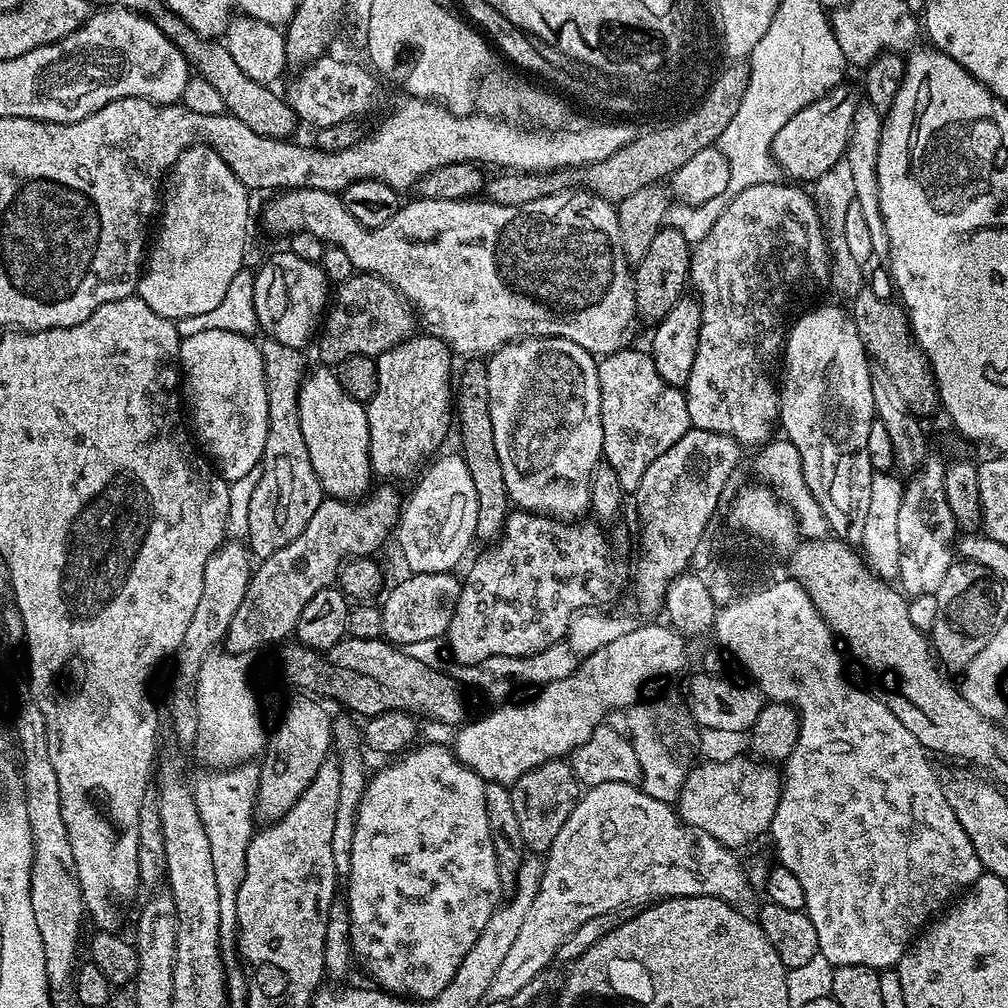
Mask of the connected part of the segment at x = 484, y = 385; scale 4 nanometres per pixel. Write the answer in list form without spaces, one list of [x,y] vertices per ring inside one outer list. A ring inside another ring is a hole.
[[[468,358],[463,361],[464,369],[458,372],[458,424],[460,420],[459,455],[470,470],[474,490],[478,494],[478,526],[476,540],[488,546],[500,539],[504,523],[510,511],[510,501],[506,490],[506,478],[502,474],[502,461],[494,446],[494,426],[490,426],[490,386],[488,366],[483,359]],[[460,376],[460,384],[459,384]],[[460,408],[460,416],[459,416]]]

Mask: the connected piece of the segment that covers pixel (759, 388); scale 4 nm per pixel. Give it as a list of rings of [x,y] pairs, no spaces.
[[[777,182],[775,184],[755,184],[746,190],[742,190],[737,196],[729,199],[728,205],[722,210],[722,214],[714,222],[714,226],[710,226],[706,236],[692,248],[692,261],[688,266],[688,278],[691,287],[696,287],[697,293],[695,292],[695,295],[700,302],[702,326],[698,330],[698,350],[694,354],[694,370],[690,370],[690,378],[686,385],[690,425],[698,430],[729,435],[741,446],[747,446],[747,444],[763,446],[774,436],[771,424],[775,425],[780,415],[780,398],[777,381],[772,381],[772,367],[775,366],[776,362],[778,364],[778,357],[785,347],[786,323],[784,324],[784,311],[787,310],[788,303],[795,298],[796,292],[802,291],[803,288],[816,288],[819,284],[824,286],[829,283],[828,244],[825,240],[820,212],[815,199],[809,193],[807,196],[800,188],[803,187],[793,186],[788,182]]]

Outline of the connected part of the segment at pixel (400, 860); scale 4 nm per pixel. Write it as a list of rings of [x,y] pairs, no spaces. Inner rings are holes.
[[[424,742],[422,744],[421,748],[413,747],[411,750],[405,751],[399,758],[388,762],[393,762],[393,764],[386,765],[381,772],[374,773],[373,771],[367,781],[364,796],[357,808],[346,899],[348,917],[352,919],[353,953],[359,959],[361,956],[368,963],[369,970],[376,975],[375,983],[381,989],[393,994],[403,994],[405,997],[418,1000],[429,1000],[442,994],[442,990],[446,990],[446,986],[450,986],[454,974],[458,974],[458,966],[462,962],[462,958],[466,958],[470,946],[474,946],[474,942],[478,942],[478,934],[482,934],[482,930],[486,930],[486,922],[490,922],[490,918],[496,913],[502,900],[502,889],[498,878],[498,862],[494,854],[494,842],[490,838],[490,822],[486,822],[486,794],[484,793],[486,781],[474,770],[467,768],[447,743]]]

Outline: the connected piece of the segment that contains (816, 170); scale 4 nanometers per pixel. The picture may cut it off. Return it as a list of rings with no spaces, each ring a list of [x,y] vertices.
[[[834,87],[810,106],[798,110],[798,114],[774,134],[772,158],[789,181],[815,182],[836,162],[845,159],[858,97],[854,89],[844,87]]]

